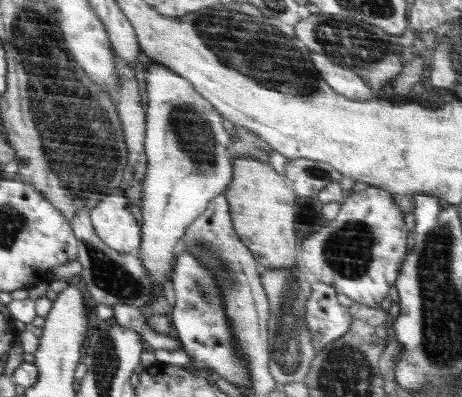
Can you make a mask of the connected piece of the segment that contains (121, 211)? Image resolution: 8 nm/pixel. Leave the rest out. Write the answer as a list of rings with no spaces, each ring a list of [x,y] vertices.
[[[120,189],[90,210],[90,220],[94,231],[111,248],[119,252],[140,252],[142,231],[131,213],[130,202]]]

